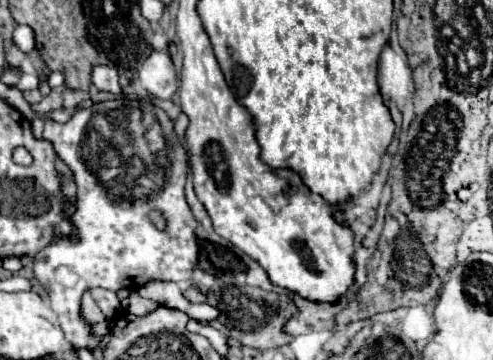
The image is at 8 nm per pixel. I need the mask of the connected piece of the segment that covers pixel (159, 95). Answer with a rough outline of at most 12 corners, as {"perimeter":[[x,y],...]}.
{"perimeter":[[152,51],[138,71],[142,87],[156,99],[178,89],[168,53]]}

